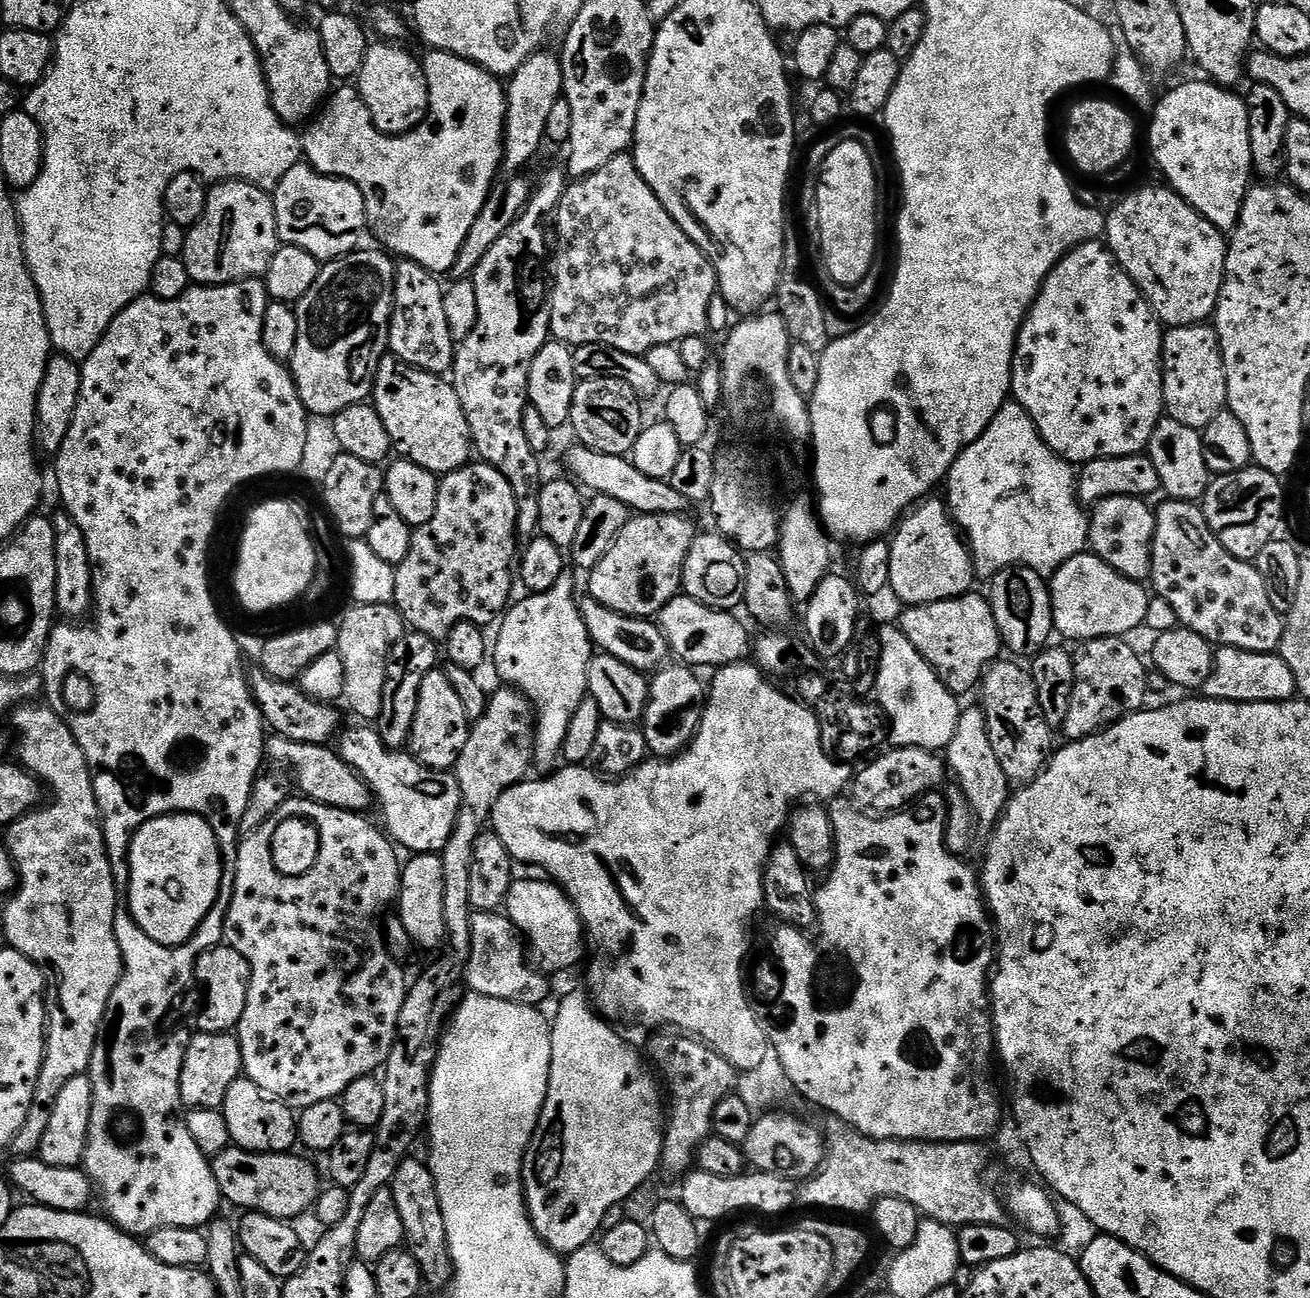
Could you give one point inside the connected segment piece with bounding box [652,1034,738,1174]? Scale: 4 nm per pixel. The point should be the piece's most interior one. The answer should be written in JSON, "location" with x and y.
{"location":[699,1078]}

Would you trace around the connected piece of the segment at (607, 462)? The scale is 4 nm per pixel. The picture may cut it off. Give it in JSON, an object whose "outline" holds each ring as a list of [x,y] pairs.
{"outline":[[[579,442],[573,445],[564,456],[564,464],[589,493],[618,498],[618,502],[622,502],[636,514],[684,514],[689,511],[687,508],[690,508],[690,502],[686,494],[678,494],[678,490],[674,490],[674,486],[667,479],[650,477],[642,470],[636,469],[631,459],[623,456],[602,454],[584,447]]]}

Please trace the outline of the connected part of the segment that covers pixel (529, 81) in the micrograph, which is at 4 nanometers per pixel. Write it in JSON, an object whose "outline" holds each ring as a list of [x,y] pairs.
{"outline":[[[541,50],[534,53],[529,59],[518,67],[506,84],[508,98],[508,110],[504,123],[504,162],[503,171],[508,174],[520,174],[525,171],[524,167],[540,152],[540,147],[546,144],[546,121],[551,113],[554,102],[561,100],[564,94],[564,71],[560,65],[560,57],[554,51]]]}

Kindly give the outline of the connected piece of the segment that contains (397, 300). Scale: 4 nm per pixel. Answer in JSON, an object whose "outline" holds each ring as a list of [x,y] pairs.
{"outline":[[[401,259],[396,264],[396,289],[392,303],[392,323],[388,325],[388,352],[397,360],[406,362],[418,370],[426,370],[435,376],[451,373],[452,364],[456,361],[458,341],[450,334],[450,326],[446,323],[446,306],[444,305],[443,283],[439,284],[437,273],[418,266],[418,262]]]}

